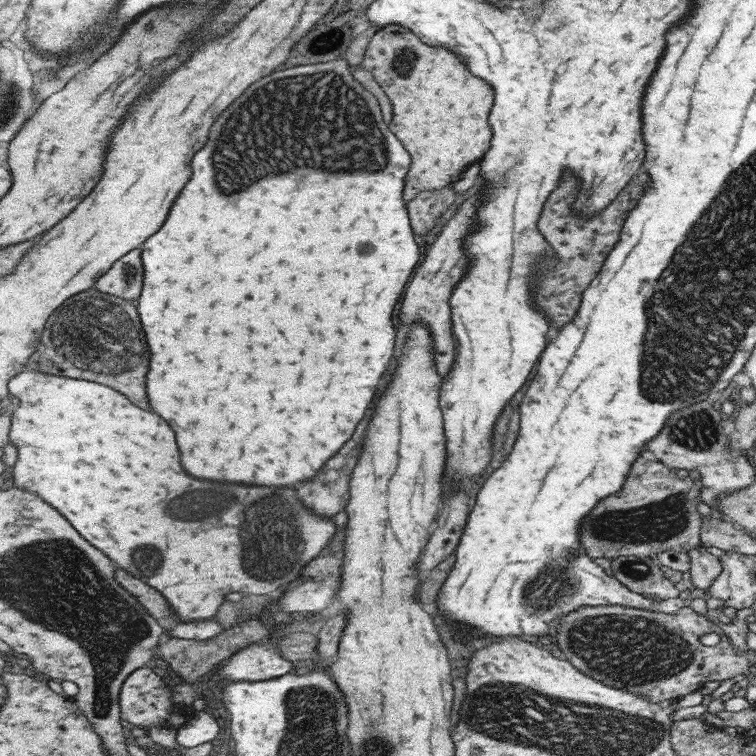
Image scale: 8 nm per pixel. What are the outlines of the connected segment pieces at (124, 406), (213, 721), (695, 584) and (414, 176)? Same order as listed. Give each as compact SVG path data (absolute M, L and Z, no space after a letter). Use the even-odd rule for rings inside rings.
M27 369L11 379L9 388L10 394L20 400L19 406L11 416L11 428L9 430L10 442L16 449L19 448L17 450L19 460L16 461L15 468L12 469L15 487L19 486L23 490L37 492L43 500L49 500L49 504L53 504L59 512L65 512L65 516L69 516L69 520L73 520L73 526L91 544L97 544L97 548L101 548L119 566L127 568L135 576L141 576L141 580L145 580L147 584L151 584L159 592L163 592L163 596L167 598L171 608L175 610L179 623L213 618L215 614L219 614L221 604L227 600L227 594L231 594L231 592L269 594L275 588L285 588L285 584L289 584L292 580L301 579L301 573L303 573L305 565L321 556L323 551L327 551L329 543L333 541L337 526L332 518L325 518L325 516L319 516L319 514L317 516L309 514L309 510L303 508L303 504L297 498L297 492L293 492L293 490L209 484L209 482L195 480L193 476L189 476L181 466L181 454L179 454L179 446L175 442L175 430L171 430L171 426L167 422L163 422L157 414L135 406L131 400L125 398L125 394L113 390L109 385Z
M195 712L188 722L178 728L177 741L184 747L195 747L211 742L219 736L219 722L213 712Z
M701 545L699 548L691 548L685 553L689 555L688 571L693 591L703 593L721 572L719 559L705 551Z
M399 24L382 27L374 34L359 67L369 71L391 98L395 112L391 128L417 160L407 178L405 201L413 201L425 191L454 189L473 162L487 155L494 137L489 117L496 93L469 70L467 60L461 62L447 48L425 44Z

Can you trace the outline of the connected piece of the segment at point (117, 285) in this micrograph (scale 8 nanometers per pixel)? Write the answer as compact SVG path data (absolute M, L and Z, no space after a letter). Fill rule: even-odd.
M135 248L101 276L95 288L133 302L143 290L143 268L142 248Z

